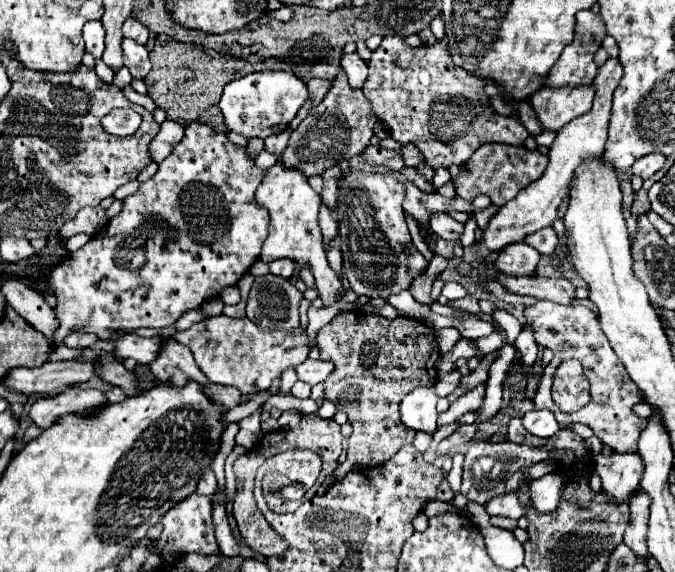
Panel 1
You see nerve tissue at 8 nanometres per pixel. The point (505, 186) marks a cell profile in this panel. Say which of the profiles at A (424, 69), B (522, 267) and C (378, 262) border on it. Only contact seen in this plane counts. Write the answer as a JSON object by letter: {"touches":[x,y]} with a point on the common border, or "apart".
{"A":{"touches":[491,142]},"B":"apart","C":"apart"}

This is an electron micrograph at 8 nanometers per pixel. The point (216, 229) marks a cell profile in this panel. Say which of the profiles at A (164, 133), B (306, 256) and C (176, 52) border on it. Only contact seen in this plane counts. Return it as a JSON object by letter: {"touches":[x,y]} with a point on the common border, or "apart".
{"A":{"touches":[175,146]},"B":{"touches":[265,209]},"C":{"touches":[207,125]}}

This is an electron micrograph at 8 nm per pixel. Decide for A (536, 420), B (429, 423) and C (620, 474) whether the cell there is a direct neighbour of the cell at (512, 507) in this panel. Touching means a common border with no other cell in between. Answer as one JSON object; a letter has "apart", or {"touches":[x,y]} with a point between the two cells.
{"A":"apart","B":"apart","C":"apart"}

